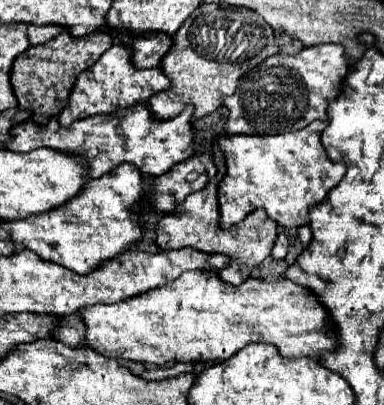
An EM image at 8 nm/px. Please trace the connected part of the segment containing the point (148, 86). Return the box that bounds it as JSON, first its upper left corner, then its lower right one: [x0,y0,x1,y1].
[57,44,171,126]

